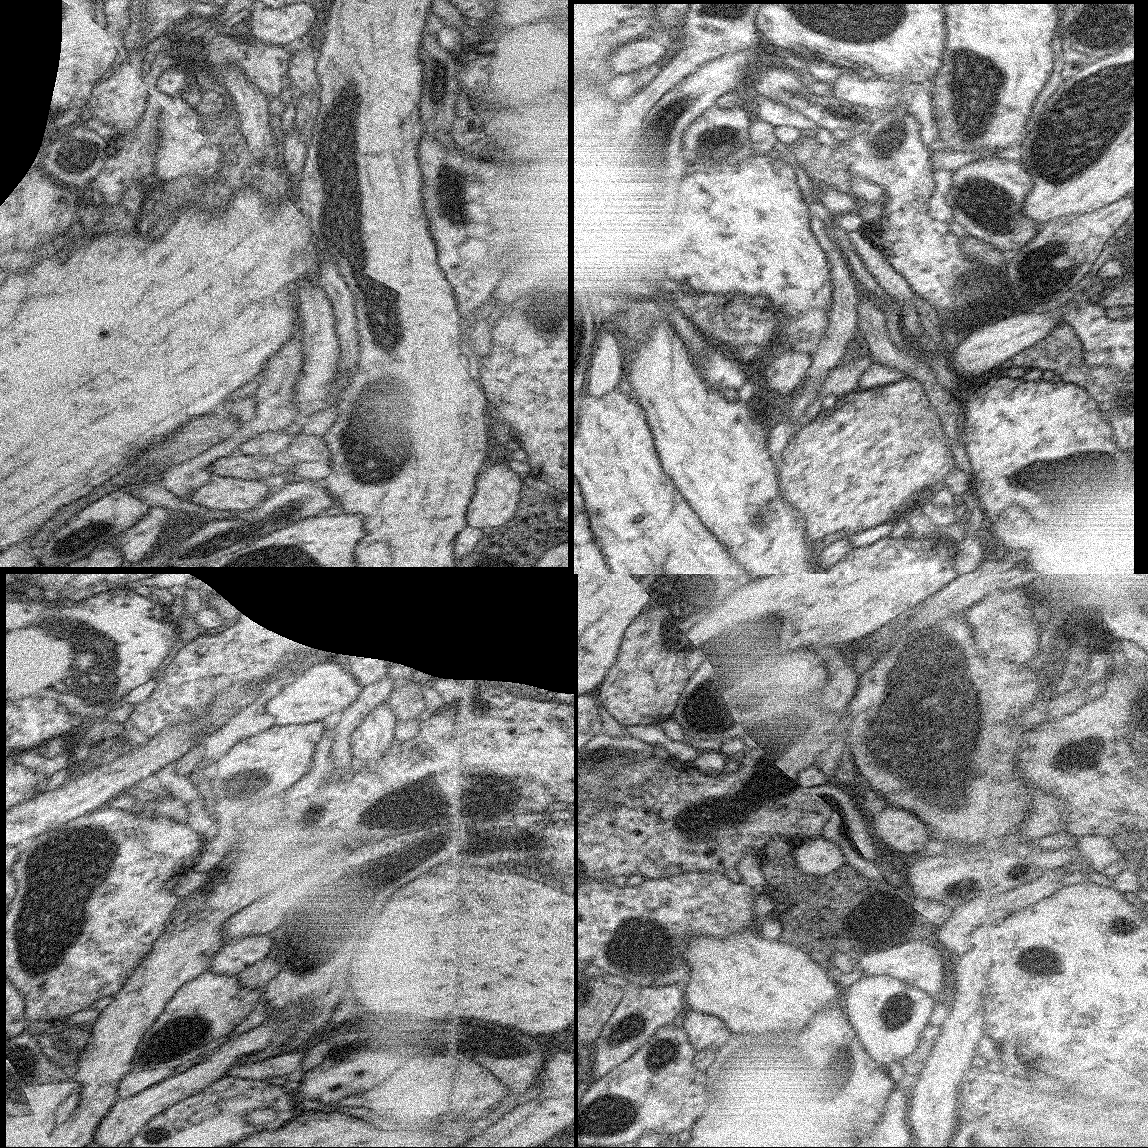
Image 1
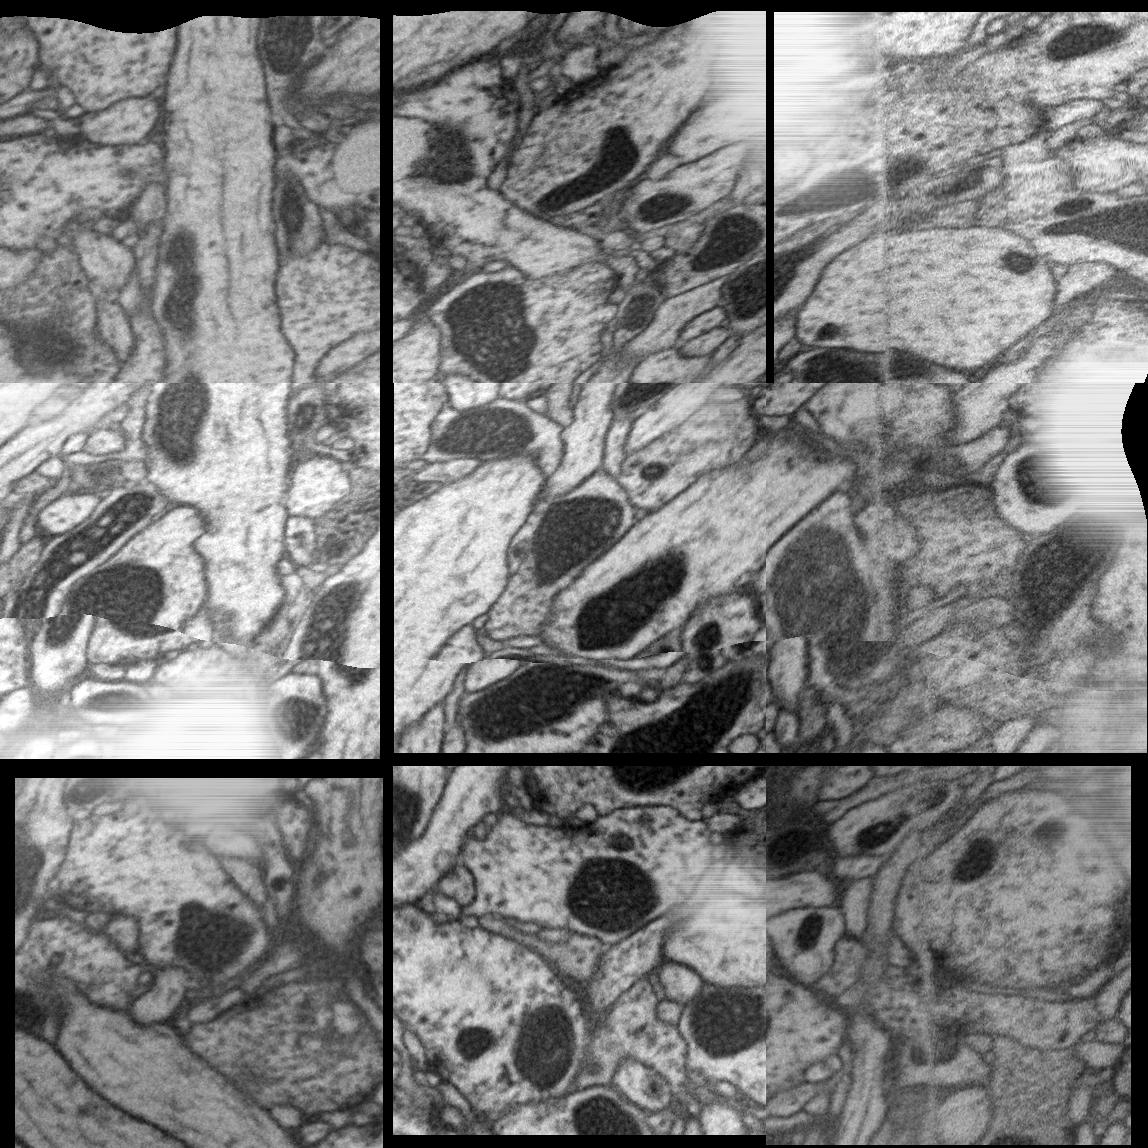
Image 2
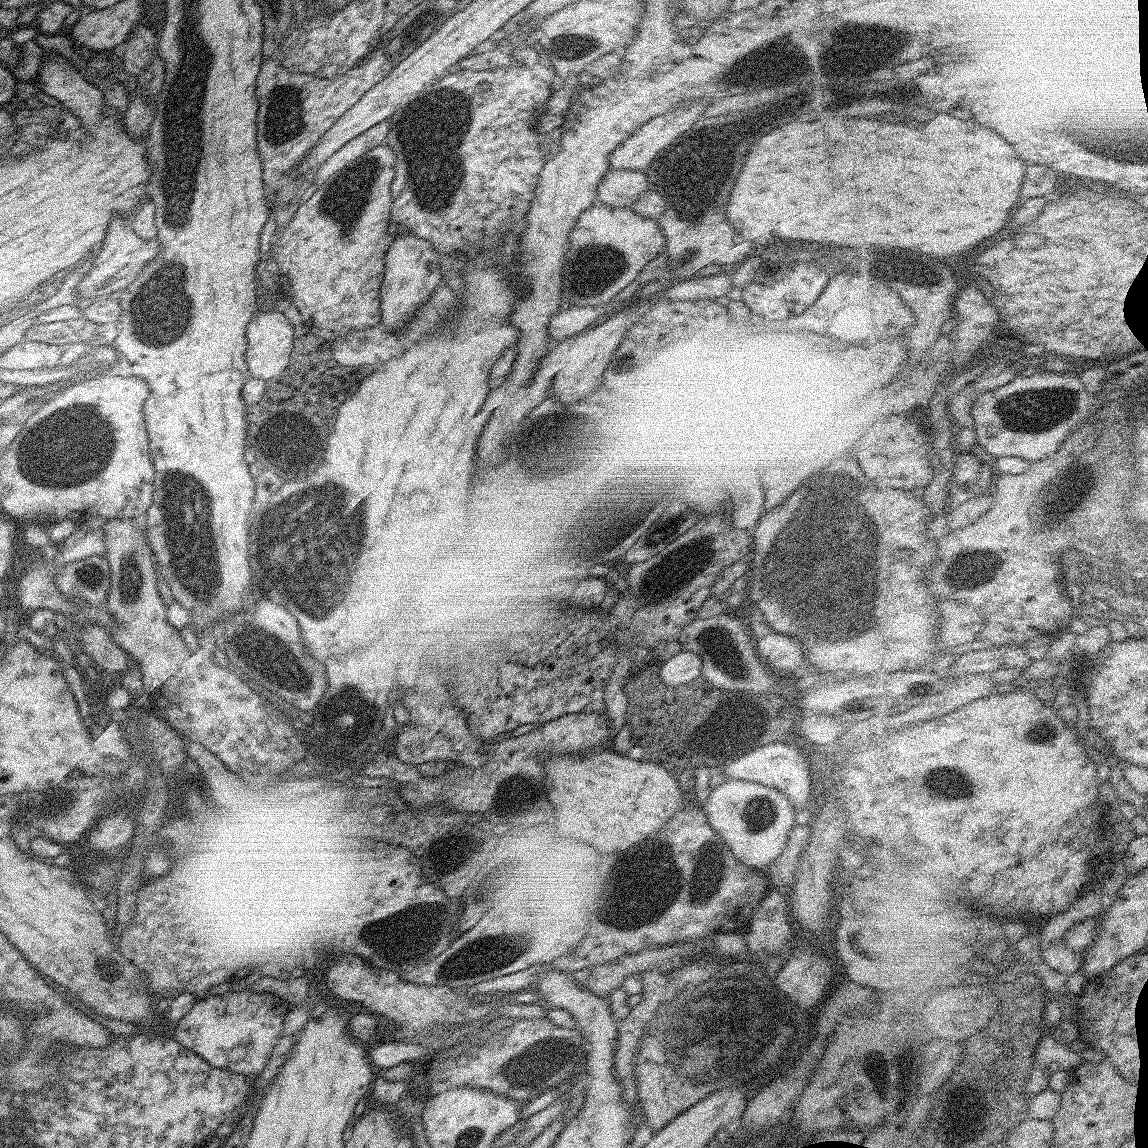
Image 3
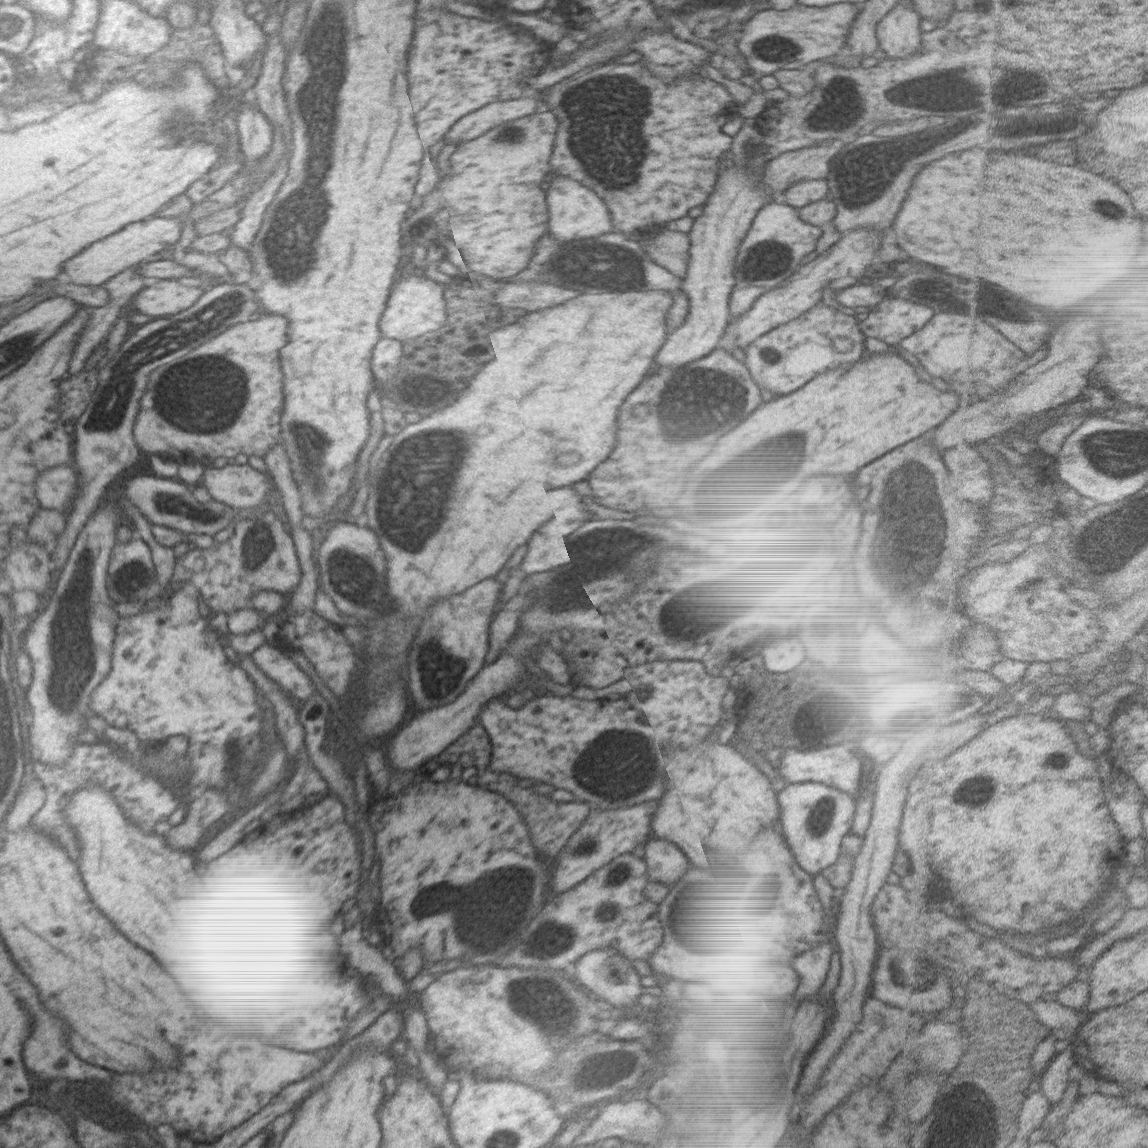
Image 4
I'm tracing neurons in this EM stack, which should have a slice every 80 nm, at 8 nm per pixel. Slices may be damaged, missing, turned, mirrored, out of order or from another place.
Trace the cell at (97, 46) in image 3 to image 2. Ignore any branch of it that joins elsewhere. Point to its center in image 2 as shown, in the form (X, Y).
(137, 117)

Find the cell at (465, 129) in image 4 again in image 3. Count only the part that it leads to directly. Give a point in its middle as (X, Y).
(376, 136)

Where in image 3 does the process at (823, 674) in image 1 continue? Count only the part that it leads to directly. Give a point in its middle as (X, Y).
(704, 492)

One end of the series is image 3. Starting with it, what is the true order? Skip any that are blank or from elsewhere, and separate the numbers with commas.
3, 1, 4, 2

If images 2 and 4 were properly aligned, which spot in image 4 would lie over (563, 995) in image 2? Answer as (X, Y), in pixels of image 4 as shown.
(540, 861)

